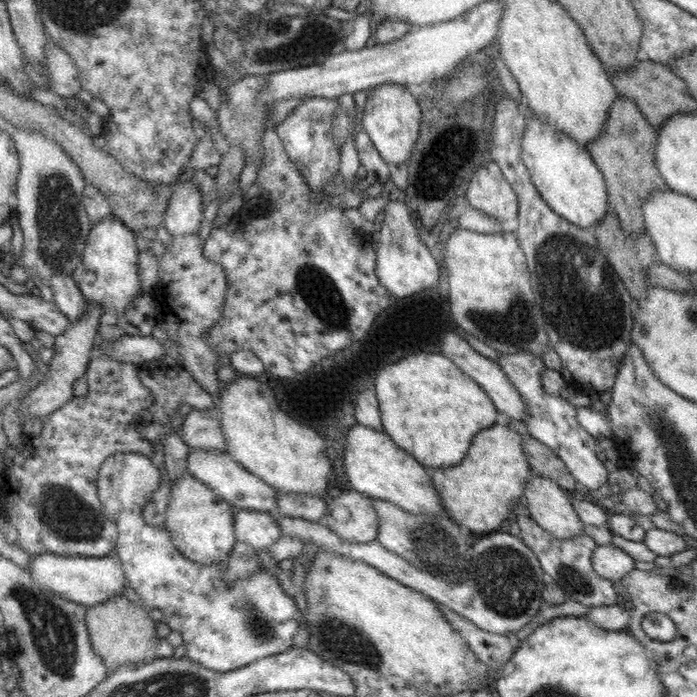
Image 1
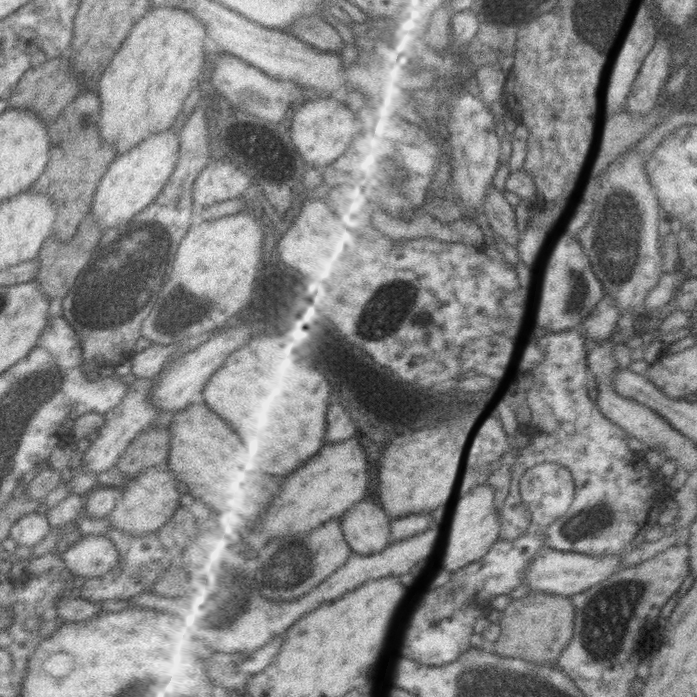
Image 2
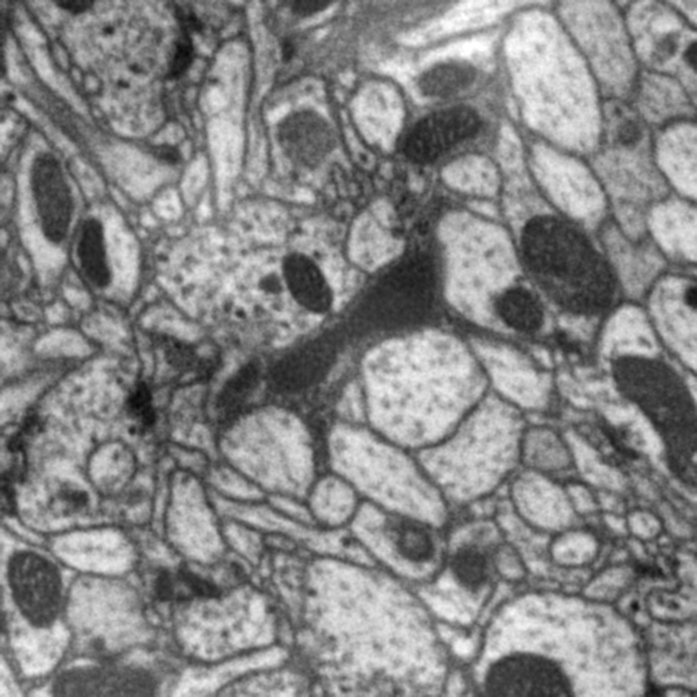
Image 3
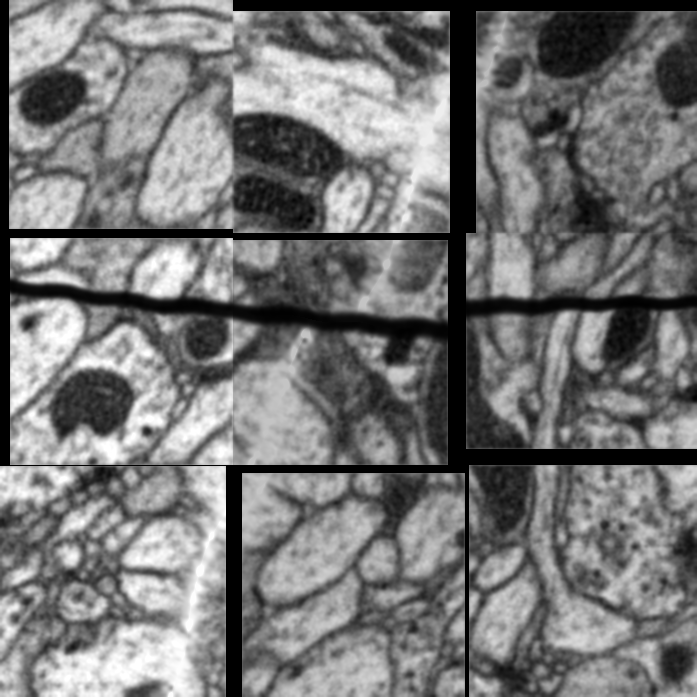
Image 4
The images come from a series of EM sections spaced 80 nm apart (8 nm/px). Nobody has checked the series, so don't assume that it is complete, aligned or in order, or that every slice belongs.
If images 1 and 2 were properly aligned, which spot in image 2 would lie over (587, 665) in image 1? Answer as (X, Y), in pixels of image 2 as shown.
(117, 664)

